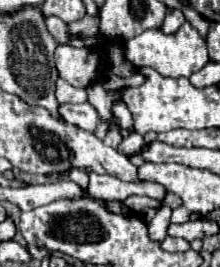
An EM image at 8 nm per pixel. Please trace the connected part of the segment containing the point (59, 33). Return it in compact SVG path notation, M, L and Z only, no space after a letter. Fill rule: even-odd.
M46 18L46 26L48 26L48 32L58 40L58 42L66 42L70 36L68 36L68 30L66 30L66 22L62 22L60 18Z

